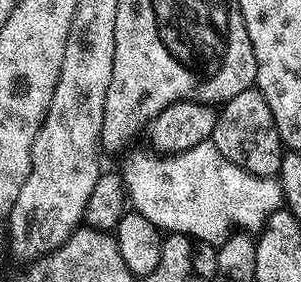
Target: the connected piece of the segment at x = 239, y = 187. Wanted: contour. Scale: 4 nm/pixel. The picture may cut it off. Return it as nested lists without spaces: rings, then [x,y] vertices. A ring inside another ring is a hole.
[[[203,141],[184,153],[154,156],[143,157],[132,167],[131,174],[126,174],[125,188],[134,212],[145,215],[145,219],[149,219],[149,223],[156,225],[160,231],[184,233],[196,242],[218,247],[236,227],[243,231],[262,230],[267,220],[278,209],[284,208],[283,188],[276,178],[258,177],[237,167],[237,163],[229,163],[229,159],[225,159],[225,155],[221,155],[221,151],[217,151],[210,141]]]

